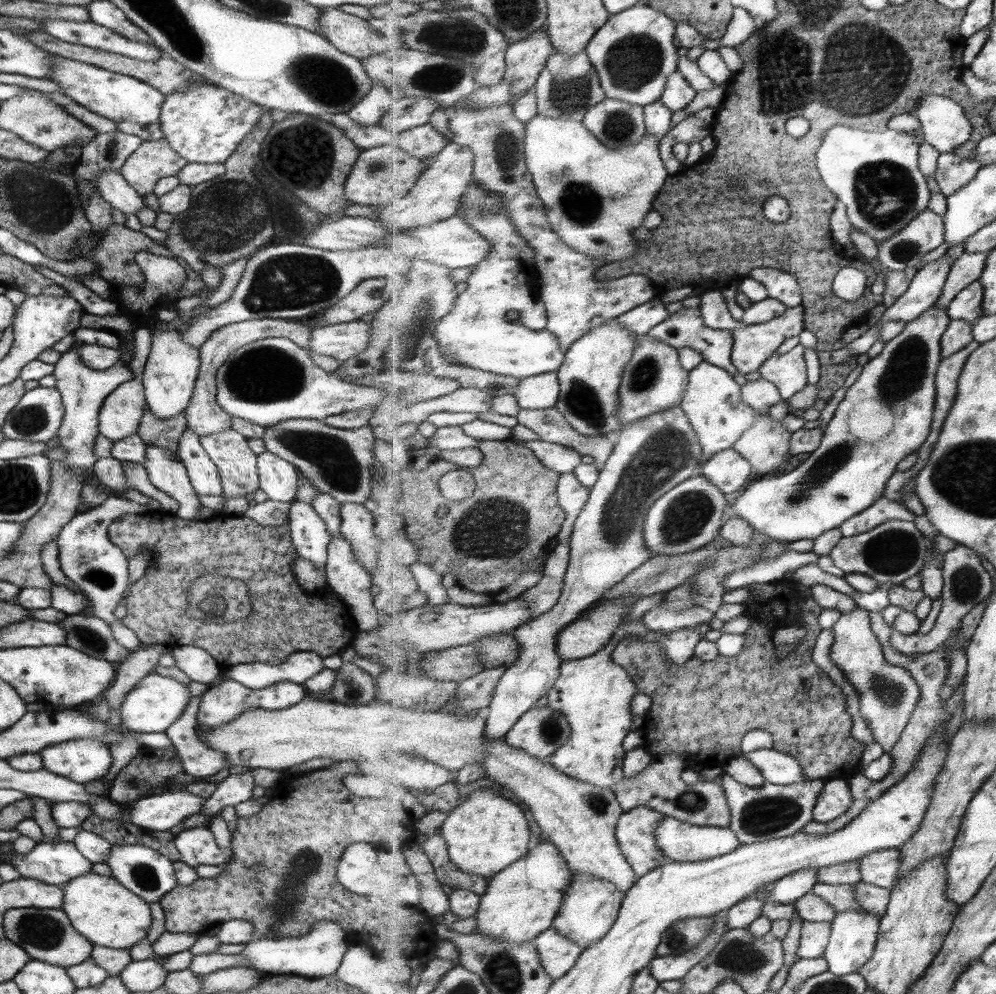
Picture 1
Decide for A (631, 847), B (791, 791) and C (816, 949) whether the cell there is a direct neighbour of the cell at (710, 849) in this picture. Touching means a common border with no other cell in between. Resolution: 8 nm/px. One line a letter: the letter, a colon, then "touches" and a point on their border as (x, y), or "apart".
A: touches (657, 839)
B: touches (735, 834)
C: apart

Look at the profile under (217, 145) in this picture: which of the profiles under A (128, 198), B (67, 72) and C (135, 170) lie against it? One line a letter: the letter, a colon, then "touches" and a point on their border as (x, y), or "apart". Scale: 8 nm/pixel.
A: apart
B: touches (158, 116)
C: touches (174, 151)

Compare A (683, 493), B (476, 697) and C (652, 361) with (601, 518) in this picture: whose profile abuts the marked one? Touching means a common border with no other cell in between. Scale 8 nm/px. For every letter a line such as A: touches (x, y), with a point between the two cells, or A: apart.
A: touches (652, 505)
B: touches (497, 685)
C: touches (651, 414)

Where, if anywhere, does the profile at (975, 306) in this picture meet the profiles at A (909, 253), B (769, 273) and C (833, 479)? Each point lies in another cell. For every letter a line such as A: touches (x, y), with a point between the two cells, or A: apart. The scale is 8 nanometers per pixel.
A: apart
B: apart
C: touches (949, 314)

